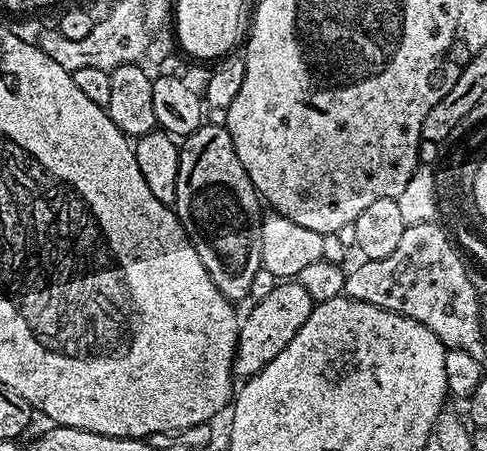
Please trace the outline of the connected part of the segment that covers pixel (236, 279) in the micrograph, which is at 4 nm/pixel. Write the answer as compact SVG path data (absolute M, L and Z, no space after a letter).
M203 124L199 130L192 132L181 143L178 152L176 196L172 203L172 209L174 213L177 214L180 224L184 228L184 232L189 236L191 244L196 248L196 252L200 256L200 264L204 264L208 276L212 276L212 284L216 284L216 288L220 288L220 292L230 302L235 304L241 303L241 298L245 299L250 293L250 289L252 288L252 276L256 276L256 272L260 272L260 268L262 267L262 257L260 256L260 228L262 227L264 206L260 201L258 189L252 184L248 172L244 172L244 164L240 164L240 156L236 156L236 148L232 144L232 136L226 130L225 125L218 124L218 126L210 126L210 124Z

